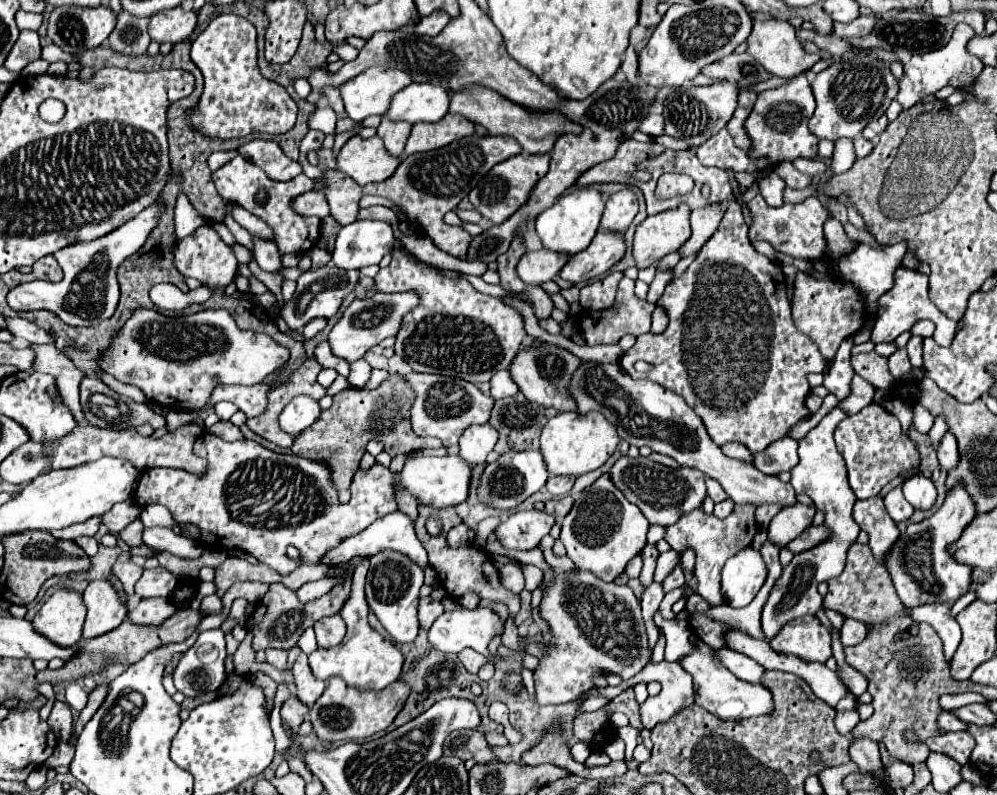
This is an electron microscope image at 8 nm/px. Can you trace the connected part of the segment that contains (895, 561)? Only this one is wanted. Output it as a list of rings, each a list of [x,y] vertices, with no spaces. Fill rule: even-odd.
[[[958,481],[946,495],[944,505],[922,523],[910,523],[906,533],[900,535],[894,549],[886,559],[886,569],[892,575],[892,583],[900,601],[906,607],[920,607],[926,603],[954,603],[966,595],[972,587],[972,569],[956,563],[948,553],[946,545],[956,541],[962,529],[974,519],[974,499],[970,497],[964,481]]]

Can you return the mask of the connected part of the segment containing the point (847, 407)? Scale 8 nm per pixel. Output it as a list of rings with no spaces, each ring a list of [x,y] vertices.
[[[860,375],[852,377],[852,389],[850,389],[850,397],[838,401],[838,407],[844,409],[844,413],[852,415],[858,413],[862,407],[870,405],[874,399],[874,387]]]

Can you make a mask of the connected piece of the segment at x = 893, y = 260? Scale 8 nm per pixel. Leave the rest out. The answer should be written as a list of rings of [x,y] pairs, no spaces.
[[[900,241],[888,249],[872,249],[860,244],[854,253],[850,253],[840,271],[846,283],[854,283],[865,297],[867,312],[876,317],[878,297],[892,288],[894,269],[900,265],[906,253],[906,243]]]

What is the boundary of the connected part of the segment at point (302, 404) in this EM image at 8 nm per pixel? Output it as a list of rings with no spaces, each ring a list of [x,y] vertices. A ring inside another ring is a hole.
[[[298,395],[294,397],[280,415],[280,429],[290,435],[300,435],[308,425],[312,425],[320,417],[318,401]]]

